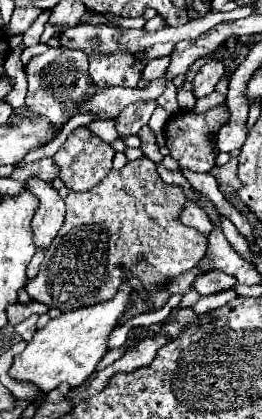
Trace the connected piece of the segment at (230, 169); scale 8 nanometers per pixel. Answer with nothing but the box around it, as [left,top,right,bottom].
[210,158,242,198]

